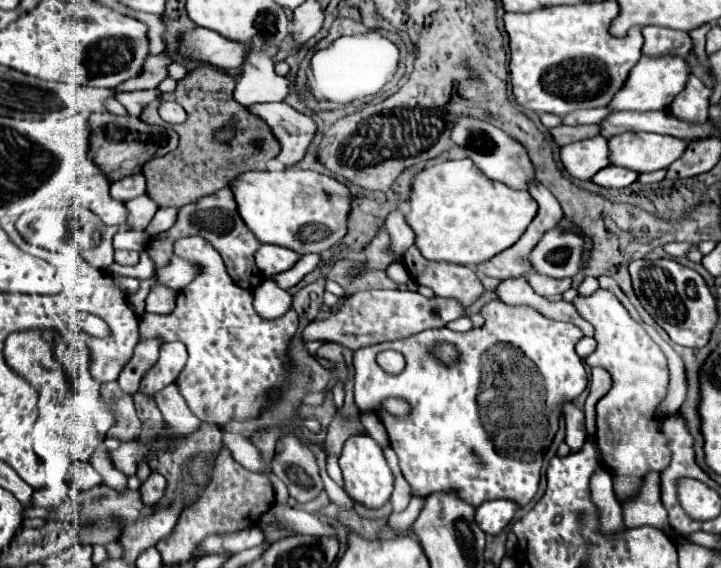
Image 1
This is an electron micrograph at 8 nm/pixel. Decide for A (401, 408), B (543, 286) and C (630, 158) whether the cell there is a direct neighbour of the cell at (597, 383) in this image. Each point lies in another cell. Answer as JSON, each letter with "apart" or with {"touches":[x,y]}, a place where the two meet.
{"A":"apart","B":"apart","C":"apart"}

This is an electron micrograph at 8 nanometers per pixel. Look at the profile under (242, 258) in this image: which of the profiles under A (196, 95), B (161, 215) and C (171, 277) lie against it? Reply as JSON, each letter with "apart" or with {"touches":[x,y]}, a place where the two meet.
{"A":{"touches":[204,197]},"B":{"touches":[170,228]},"C":{"touches":[167,263]}}

